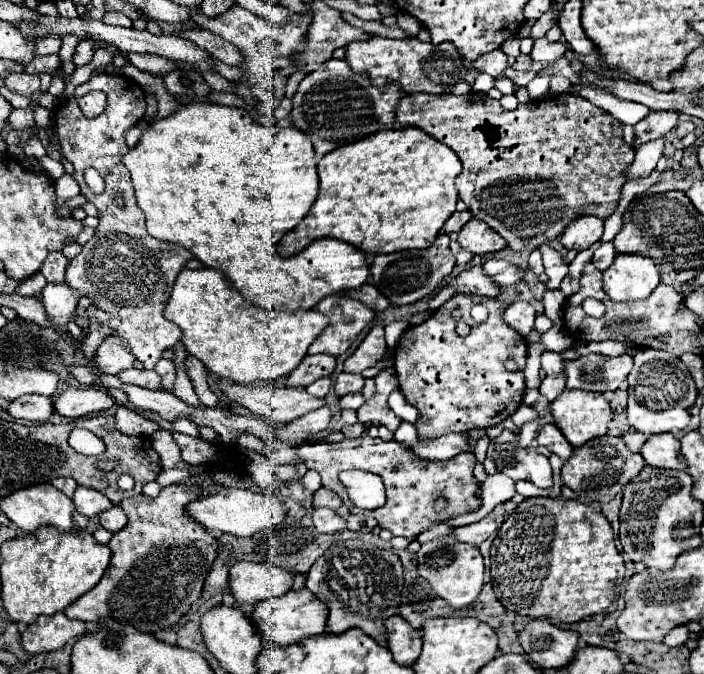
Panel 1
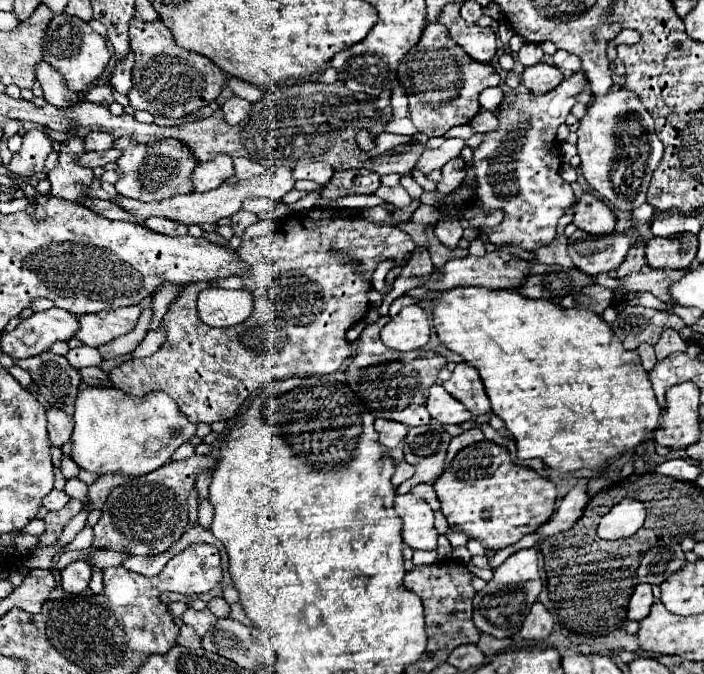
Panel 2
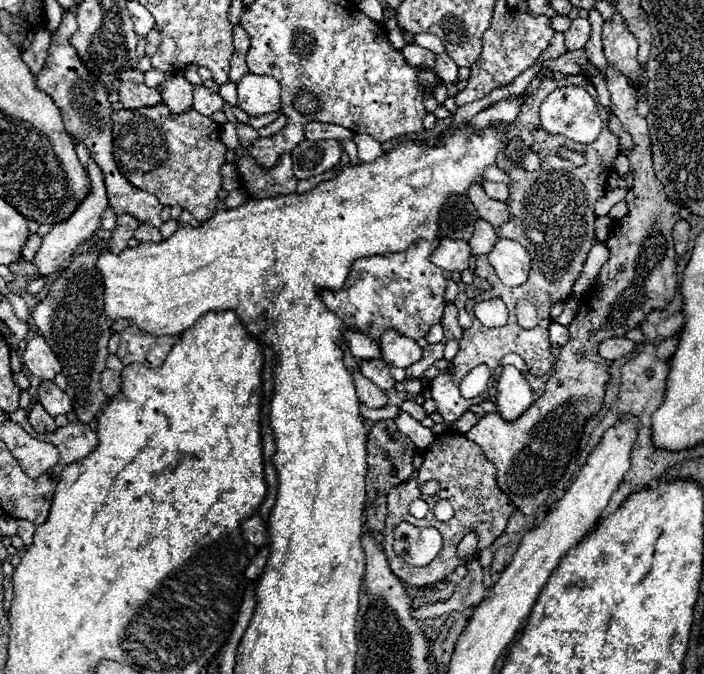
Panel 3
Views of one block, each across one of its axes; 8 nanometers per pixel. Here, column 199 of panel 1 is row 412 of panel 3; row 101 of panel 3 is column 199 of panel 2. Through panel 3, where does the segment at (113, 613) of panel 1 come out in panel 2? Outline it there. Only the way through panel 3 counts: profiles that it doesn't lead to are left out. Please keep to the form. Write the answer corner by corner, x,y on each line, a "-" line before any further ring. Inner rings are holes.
188,608
188,610
182,614
182,620
184,620
184,624
192,626
200,636
204,636
204,634
210,630
210,626
214,626
216,616
214,616
210,610
198,612
198,610
194,610
194,608

